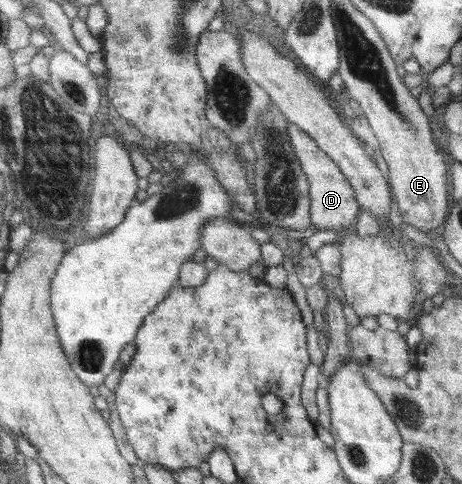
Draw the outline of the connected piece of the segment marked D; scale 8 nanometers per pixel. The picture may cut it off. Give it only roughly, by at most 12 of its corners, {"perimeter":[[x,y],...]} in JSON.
{"perimeter":[[286,130],[306,177],[310,223],[340,235],[361,210],[332,159]]}

